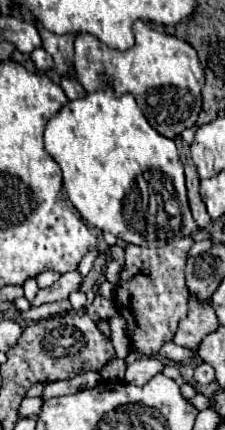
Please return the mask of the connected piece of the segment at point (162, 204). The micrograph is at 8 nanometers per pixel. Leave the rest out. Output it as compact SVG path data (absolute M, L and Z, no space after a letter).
M108 87L104 91L88 93L84 99L70 101L54 119L50 119L44 133L44 145L64 173L64 191L68 199L90 227L98 227L126 243L142 247L164 247L170 241L198 231L192 211L188 211L180 153L172 139L160 135L146 121L132 95L126 93L122 97L114 97L112 87Z

